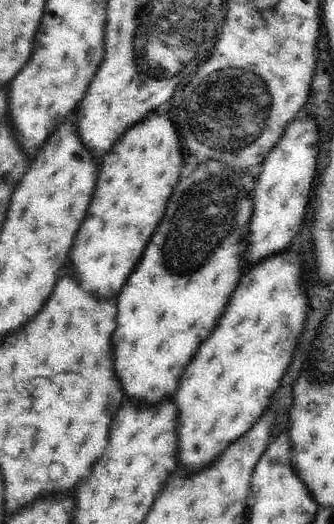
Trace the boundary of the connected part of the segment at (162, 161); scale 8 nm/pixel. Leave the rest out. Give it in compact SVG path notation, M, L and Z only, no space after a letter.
M150 112L128 132L124 132L120 140L116 140L116 146L108 152L108 156L104 156L92 204L72 246L72 264L76 272L82 272L84 288L88 290L94 288L98 294L110 294L124 286L126 278L132 274L140 256L144 254L148 240L152 238L152 234L156 232L158 224L164 218L168 198L180 180L182 160L184 156L182 156L180 136L178 130L174 134L174 122L170 120L168 114Z

